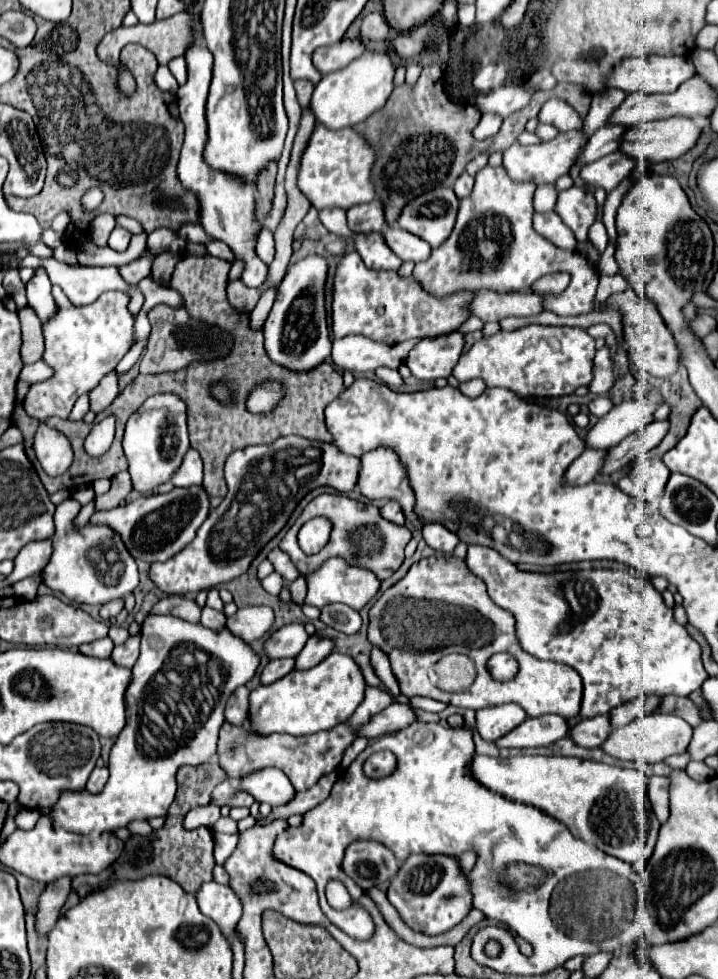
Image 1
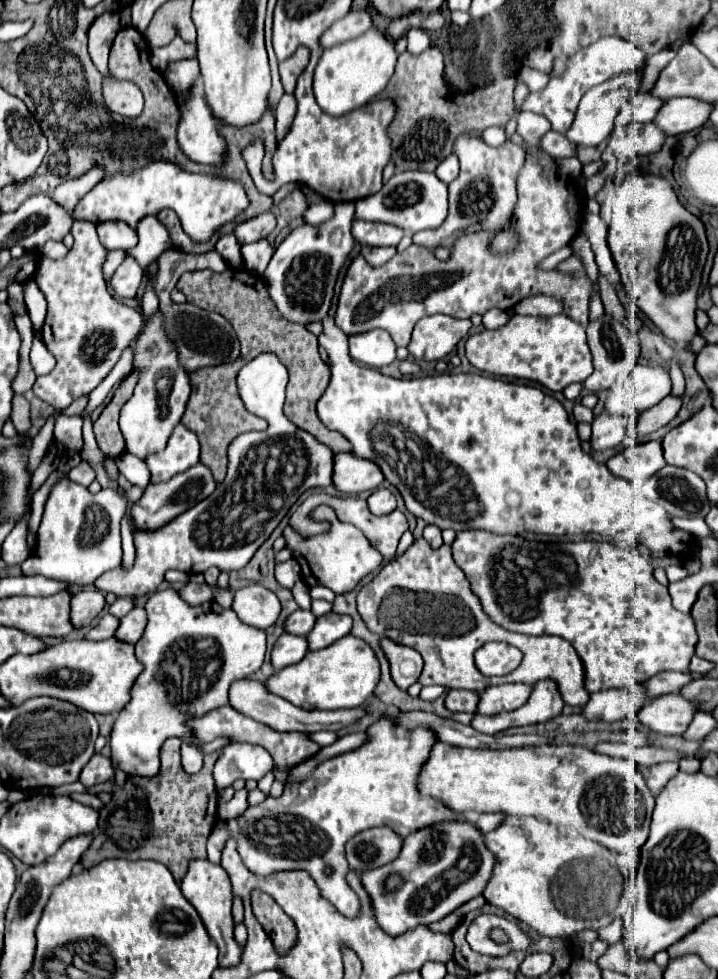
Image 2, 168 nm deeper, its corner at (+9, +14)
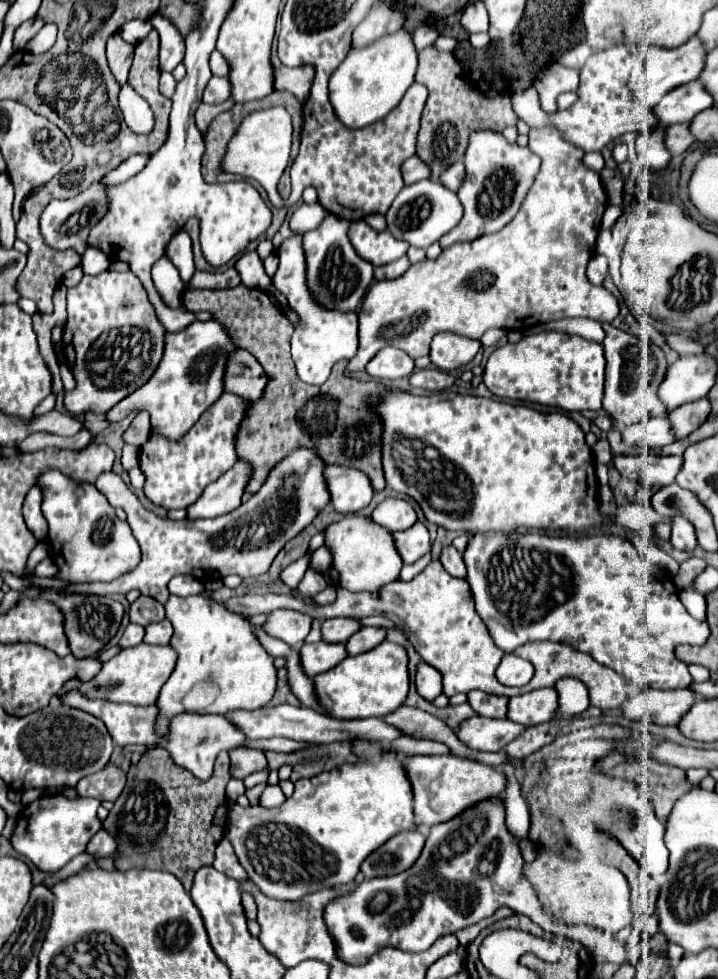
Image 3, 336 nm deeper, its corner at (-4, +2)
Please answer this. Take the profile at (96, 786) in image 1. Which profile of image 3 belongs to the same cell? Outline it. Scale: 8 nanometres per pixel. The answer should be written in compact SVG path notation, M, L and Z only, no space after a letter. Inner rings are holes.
M113 764L103 768L103 772L95 772L91 776L85 776L77 784L79 796L89 796L97 800L111 800L115 802L117 796L125 788L125 772Z

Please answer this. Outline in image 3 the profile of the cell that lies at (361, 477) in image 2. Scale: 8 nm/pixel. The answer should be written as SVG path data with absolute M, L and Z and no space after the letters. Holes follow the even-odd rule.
M327 466L325 478L331 492L331 504L341 514L363 510L375 496L371 480L367 480L363 472L357 472L357 468Z

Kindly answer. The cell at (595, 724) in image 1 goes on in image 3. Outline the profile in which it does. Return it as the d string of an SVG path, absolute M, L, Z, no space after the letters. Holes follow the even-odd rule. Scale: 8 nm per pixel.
M647 688L647 690L639 692L637 696L627 698L621 704L621 712L629 720L641 720L643 716L647 716L657 726L675 726L681 720L681 716L693 706L693 702L695 702L695 694L687 688L685 690L651 690L651 688Z

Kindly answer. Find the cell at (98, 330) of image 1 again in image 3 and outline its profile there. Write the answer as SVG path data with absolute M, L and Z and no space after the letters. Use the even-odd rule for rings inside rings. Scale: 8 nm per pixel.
M105 270L97 276L85 274L77 286L67 290L65 336L71 336L71 348L67 348L65 358L75 376L75 388L63 396L65 410L73 416L85 412L107 414L119 400L129 396L151 378L151 372L155 372L163 354L163 334L165 328L157 320L153 306L149 304L147 294L133 272Z

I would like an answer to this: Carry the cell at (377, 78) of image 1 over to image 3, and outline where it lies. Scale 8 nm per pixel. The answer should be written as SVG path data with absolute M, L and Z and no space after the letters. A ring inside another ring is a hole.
M399 30L387 34L365 48L353 48L329 80L329 98L337 118L347 128L365 128L385 118L413 84L417 70L417 52L411 34Z

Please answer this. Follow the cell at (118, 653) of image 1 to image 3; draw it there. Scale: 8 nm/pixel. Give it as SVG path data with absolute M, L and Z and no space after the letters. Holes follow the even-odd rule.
M161 620L161 622L153 622L145 628L145 644L169 644L173 636L173 626L169 620Z

